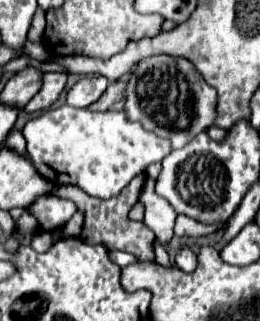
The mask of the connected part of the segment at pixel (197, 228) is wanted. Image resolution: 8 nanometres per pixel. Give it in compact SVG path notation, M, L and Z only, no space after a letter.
M179 215L175 219L175 235L177 237L183 237L183 235L203 237L203 235L211 235L211 233L225 229L225 227L227 227L227 221L225 221L225 225L203 225L203 223L197 223L195 219L189 219L185 215Z

